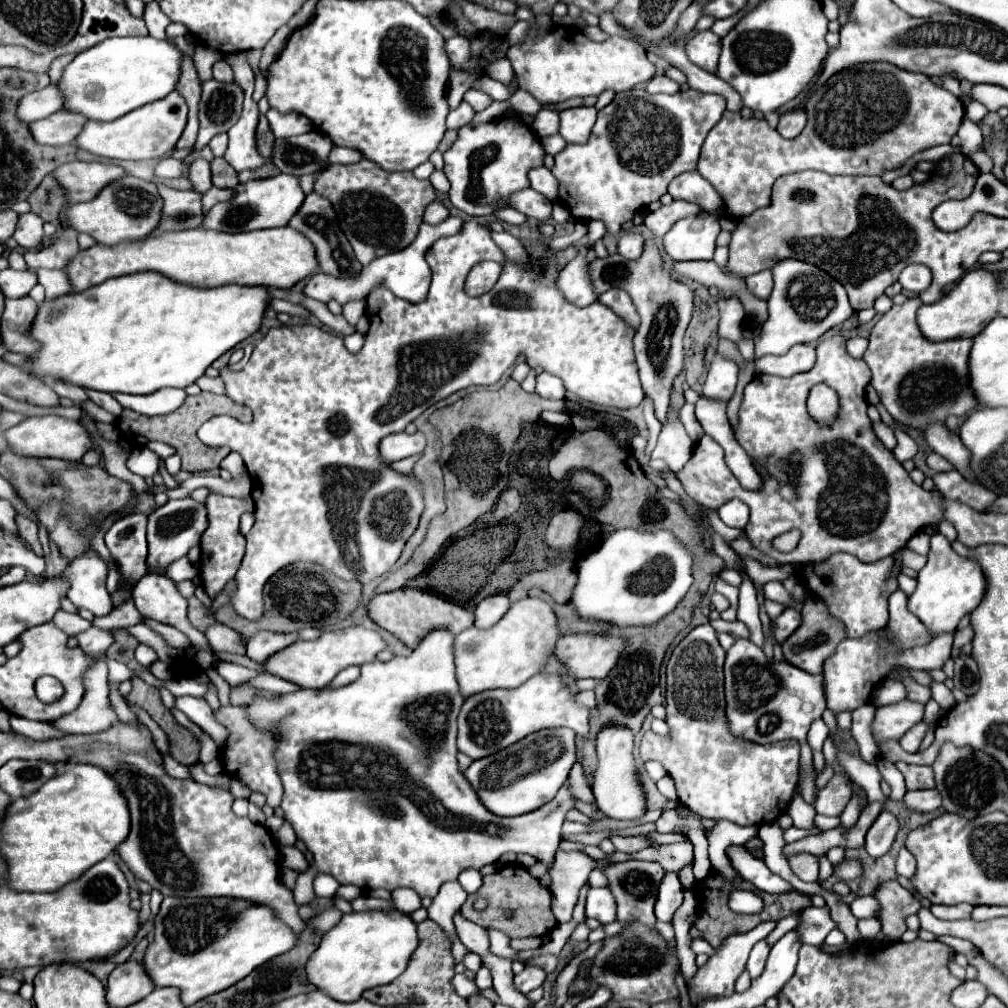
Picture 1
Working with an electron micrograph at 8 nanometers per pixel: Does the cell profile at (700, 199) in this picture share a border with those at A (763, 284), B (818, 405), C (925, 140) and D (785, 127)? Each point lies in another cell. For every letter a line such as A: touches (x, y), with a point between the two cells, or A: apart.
A: apart
B: apart
C: touches (713, 186)
D: apart

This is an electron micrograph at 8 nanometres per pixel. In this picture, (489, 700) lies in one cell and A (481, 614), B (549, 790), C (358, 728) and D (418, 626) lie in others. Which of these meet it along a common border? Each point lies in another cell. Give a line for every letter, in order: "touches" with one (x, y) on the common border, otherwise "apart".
A: apart
B: touches (525, 737)
C: touches (457, 725)
D: apart

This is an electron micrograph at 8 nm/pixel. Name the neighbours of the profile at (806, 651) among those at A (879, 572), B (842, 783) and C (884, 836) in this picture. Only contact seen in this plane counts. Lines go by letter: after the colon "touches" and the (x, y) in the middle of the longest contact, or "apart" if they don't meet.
A: touches (831, 613)
B: apart
C: apart

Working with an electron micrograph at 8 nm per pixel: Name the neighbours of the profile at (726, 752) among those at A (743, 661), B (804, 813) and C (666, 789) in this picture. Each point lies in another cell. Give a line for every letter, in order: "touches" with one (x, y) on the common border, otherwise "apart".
A: touches (747, 739)
B: touches (790, 798)
C: touches (674, 785)

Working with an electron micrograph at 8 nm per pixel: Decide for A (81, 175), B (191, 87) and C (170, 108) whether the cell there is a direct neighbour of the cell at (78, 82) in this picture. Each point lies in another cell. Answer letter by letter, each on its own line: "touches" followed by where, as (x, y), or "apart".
A: apart
B: touches (180, 73)
C: touches (132, 110)

